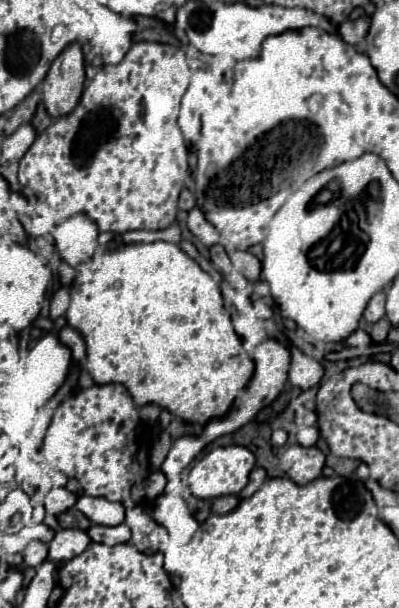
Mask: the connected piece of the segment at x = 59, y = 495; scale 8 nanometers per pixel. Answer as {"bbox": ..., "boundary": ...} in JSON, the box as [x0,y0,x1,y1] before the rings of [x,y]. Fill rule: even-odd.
{"bbox":[44,487,76,515],"boundary":[[[64,487],[52,489],[52,491],[46,495],[46,499],[44,499],[46,513],[50,513],[50,515],[60,515],[60,513],[68,511],[70,507],[74,507],[74,503],[76,503],[76,495],[70,493],[70,491],[64,489]]]}

